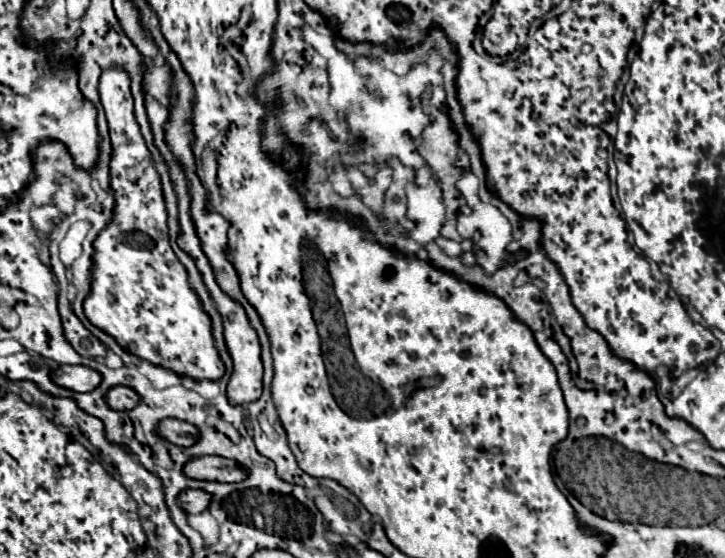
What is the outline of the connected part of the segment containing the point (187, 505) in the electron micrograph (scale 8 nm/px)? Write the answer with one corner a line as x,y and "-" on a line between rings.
187,488
187,490
183,490
177,496
177,500
179,500
179,506
187,514
199,514
199,512
203,512
207,508
207,502
211,498
207,498
207,494
203,494
203,490
191,490
191,488

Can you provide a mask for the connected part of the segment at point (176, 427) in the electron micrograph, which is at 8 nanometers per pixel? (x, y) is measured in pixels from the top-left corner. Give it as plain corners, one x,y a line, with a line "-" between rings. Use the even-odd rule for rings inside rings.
175,418
161,420
157,424
155,432
163,440
167,440
167,442
171,442
175,446
183,446
183,448
193,446
197,442
197,438
199,438
199,430
195,426
191,426
189,422
183,422
183,420
175,420

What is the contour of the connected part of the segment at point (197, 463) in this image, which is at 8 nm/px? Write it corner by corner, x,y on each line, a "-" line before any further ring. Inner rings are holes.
199,456
191,458
183,466
183,474
195,480
217,480
217,482
241,482
243,470
235,460
221,456

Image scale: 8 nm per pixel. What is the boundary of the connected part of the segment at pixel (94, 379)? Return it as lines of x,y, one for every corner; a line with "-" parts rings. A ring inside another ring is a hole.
65,364
65,366
57,366
51,372
51,380
57,386
69,388
73,392
91,392
95,386
99,386
101,376
87,366
69,366
69,364

